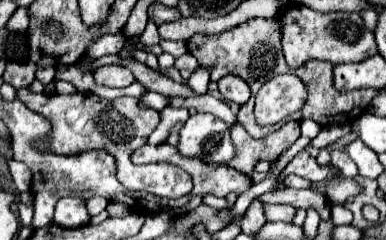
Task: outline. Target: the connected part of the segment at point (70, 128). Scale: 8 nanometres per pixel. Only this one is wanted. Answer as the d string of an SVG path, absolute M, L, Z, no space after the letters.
M30 86L16 90L16 98L20 102L24 102L26 106L32 106L34 112L42 114L48 122L50 122L50 136L48 140L36 140L34 148L38 152L54 152L60 156L74 156L74 154L82 154L82 152L90 152L90 150L106 150L108 154L112 154L116 158L116 170L118 170L118 178L134 178L134 166L130 164L130 154L140 148L144 142L148 142L148 136L154 132L154 128L160 122L160 114L154 108L148 106L140 106L138 98L132 96L120 96L116 100L102 100L96 94L90 92L74 92L74 94L32 94Z

